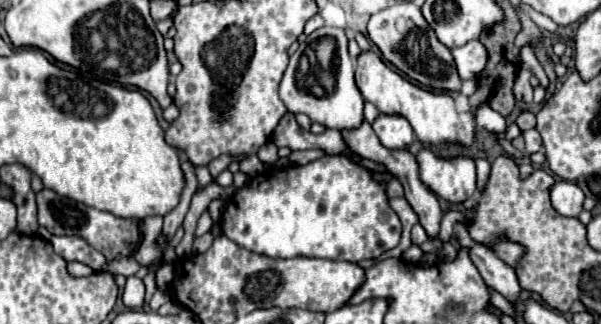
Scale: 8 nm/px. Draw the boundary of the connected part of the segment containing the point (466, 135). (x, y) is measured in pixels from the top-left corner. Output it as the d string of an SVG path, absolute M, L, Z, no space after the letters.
M372 49L360 51L360 55L356 57L356 85L362 97L374 103L380 113L400 113L402 117L406 117L416 137L422 143L426 145L438 145L438 143L470 145L472 143L474 129L476 129L472 113L458 113L454 109L454 101L450 95L436 95L412 85L396 71L392 71Z

